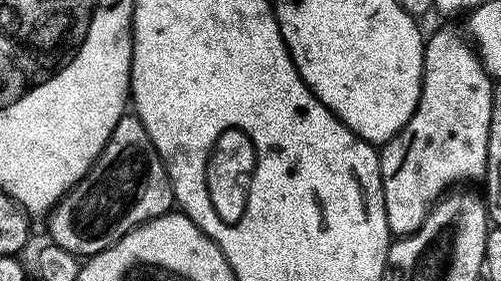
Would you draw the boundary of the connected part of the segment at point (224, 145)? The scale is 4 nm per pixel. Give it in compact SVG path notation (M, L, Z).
M231 123L212 139L208 146L208 159L204 159L204 192L208 194L208 207L214 208L217 219L239 221L246 217L250 201L250 185L254 185L256 174L260 172L260 147L252 139L248 127Z

